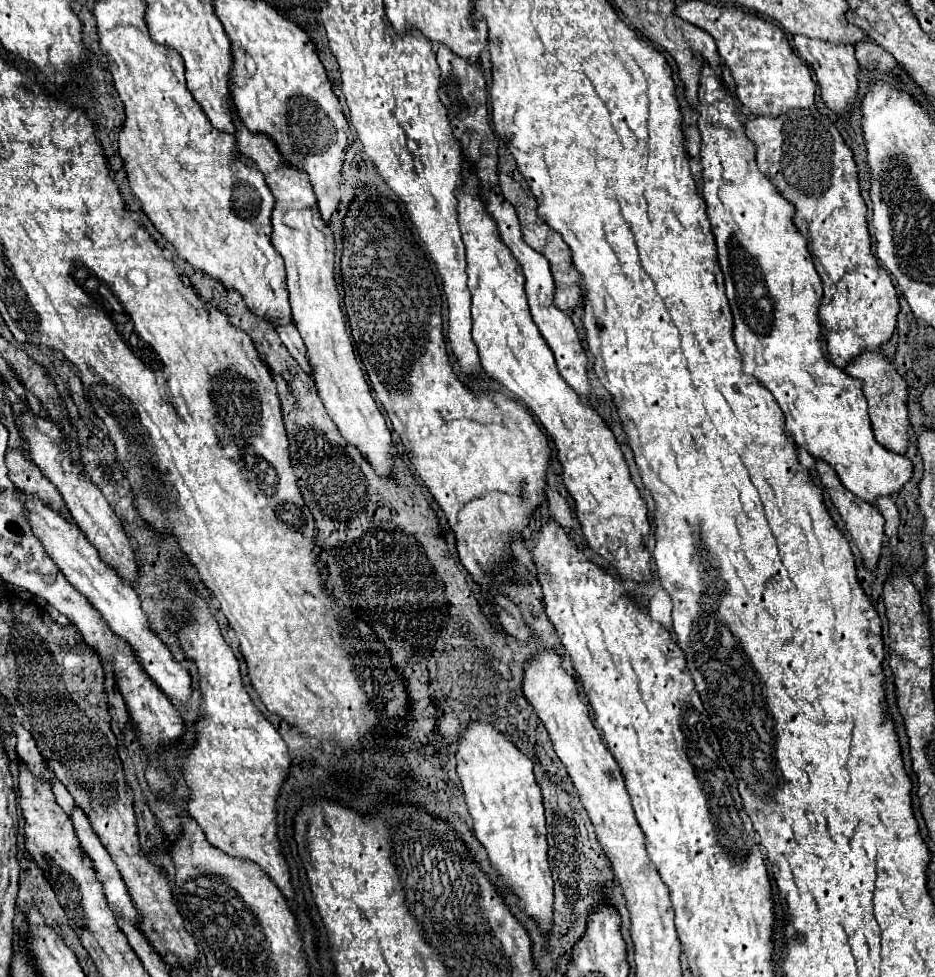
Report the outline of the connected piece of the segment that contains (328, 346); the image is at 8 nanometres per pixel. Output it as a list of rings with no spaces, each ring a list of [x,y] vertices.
[[[237,116],[235,122],[239,130],[237,140],[243,156],[251,156],[257,168],[265,174],[267,186],[275,196],[275,208],[271,218],[273,244],[277,246],[277,252],[285,260],[291,316],[305,342],[307,362],[311,366],[311,378],[317,386],[319,398],[323,400],[341,436],[359,448],[361,456],[373,466],[373,470],[381,478],[391,478],[395,468],[395,456],[391,452],[393,438],[383,414],[379,412],[371,396],[365,374],[357,364],[351,332],[345,324],[345,316],[339,304],[339,292],[333,278],[333,260],[335,260],[333,234],[319,216],[309,178],[301,170],[291,170],[267,136],[249,132]]]

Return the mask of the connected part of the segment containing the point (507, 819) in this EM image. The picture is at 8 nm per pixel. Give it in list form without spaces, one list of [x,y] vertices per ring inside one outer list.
[[[485,720],[469,722],[457,736],[457,776],[463,786],[465,802],[469,814],[473,818],[475,836],[485,846],[491,864],[499,870],[501,878],[507,886],[519,896],[519,906],[531,918],[535,918],[543,930],[551,928],[551,914],[553,914],[553,880],[551,870],[547,864],[547,830],[545,830],[545,814],[541,804],[541,788],[537,786],[533,774],[533,760],[527,758],[507,734],[503,734],[497,726]]]

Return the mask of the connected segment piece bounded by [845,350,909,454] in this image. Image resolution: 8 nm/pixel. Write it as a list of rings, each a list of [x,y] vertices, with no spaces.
[[[863,350],[855,360],[851,360],[845,368],[849,376],[861,378],[865,382],[863,394],[869,402],[869,416],[873,422],[875,438],[881,446],[887,450],[893,450],[897,454],[905,454],[907,442],[909,442],[909,414],[907,414],[907,384],[899,376],[899,372],[893,368],[893,364],[887,362],[887,358],[881,352]]]

